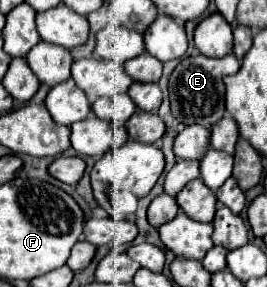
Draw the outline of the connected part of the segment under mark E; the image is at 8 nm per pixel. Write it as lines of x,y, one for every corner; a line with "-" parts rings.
191,55
183,59
169,77
169,99
171,111
177,121
183,125
207,125
207,129
225,115
225,85
223,77
233,75
239,69
239,61
233,55
211,59
205,55

